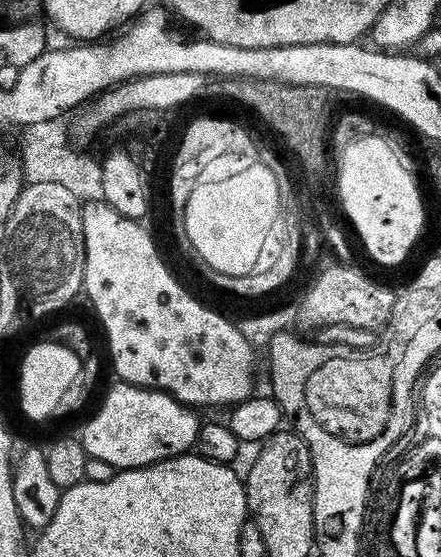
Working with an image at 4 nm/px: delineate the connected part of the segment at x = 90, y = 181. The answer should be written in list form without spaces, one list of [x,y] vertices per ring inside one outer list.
[[[61,114],[51,119],[30,121],[21,133],[21,157],[19,164],[22,178],[26,184],[31,183],[58,183],[67,188],[67,191],[76,197],[77,201],[95,202],[104,200],[103,173],[101,161],[87,153],[73,151],[67,141],[67,133],[71,127],[68,116]]]

